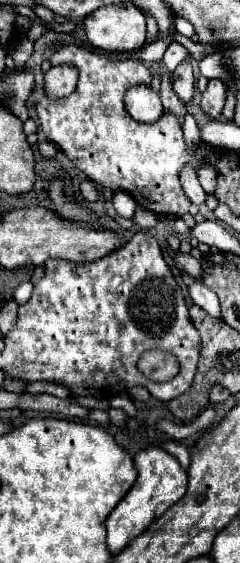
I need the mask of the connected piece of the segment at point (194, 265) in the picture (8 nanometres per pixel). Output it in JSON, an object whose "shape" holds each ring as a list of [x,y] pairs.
{"shape":[[[177,253],[173,261],[175,261],[177,269],[181,269],[181,271],[187,271],[189,275],[193,275],[193,277],[199,281],[199,261],[197,261],[195,257],[191,257],[191,255],[185,255],[185,253]]]}

